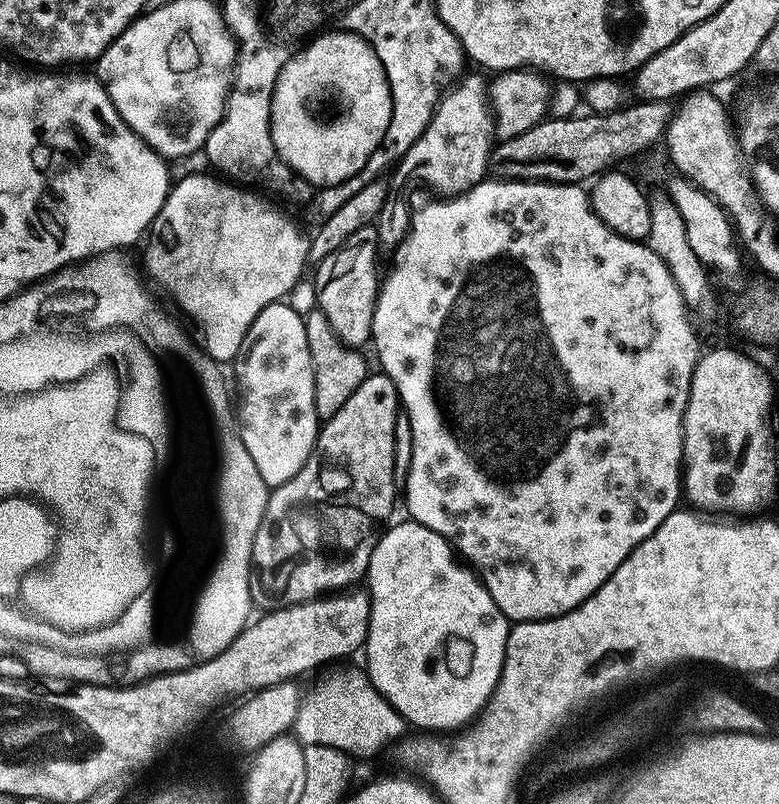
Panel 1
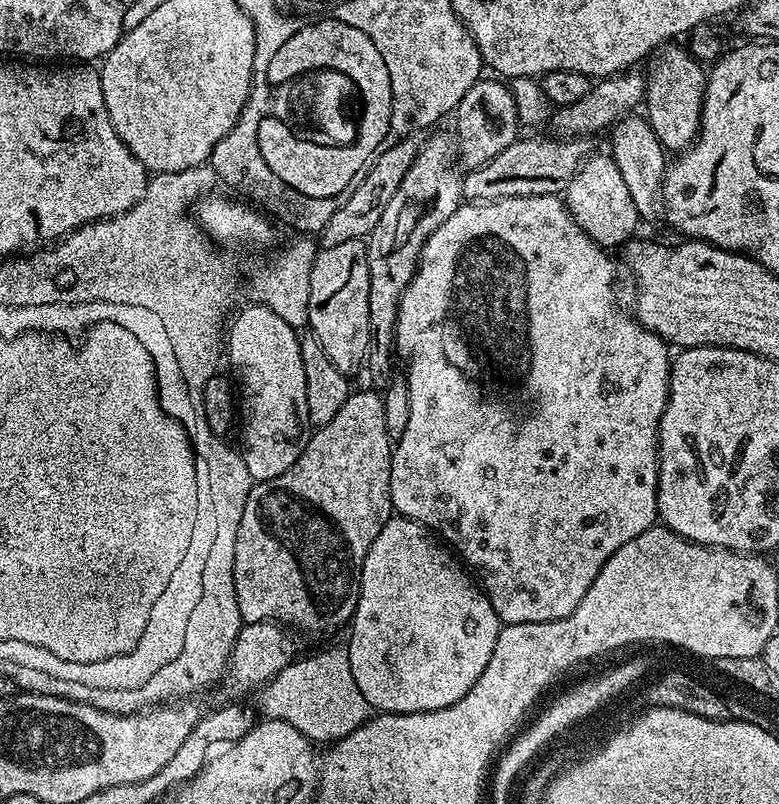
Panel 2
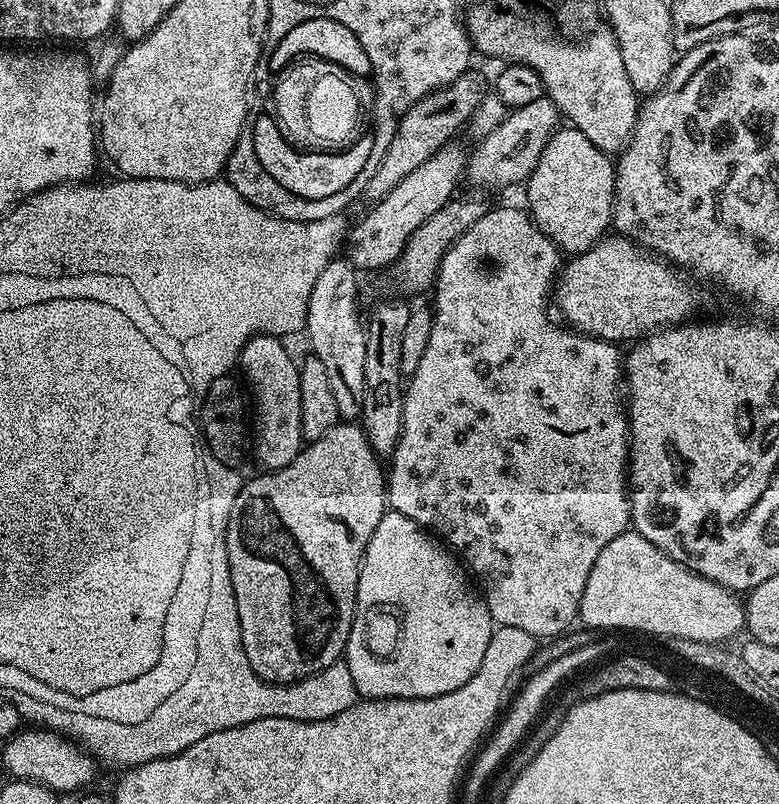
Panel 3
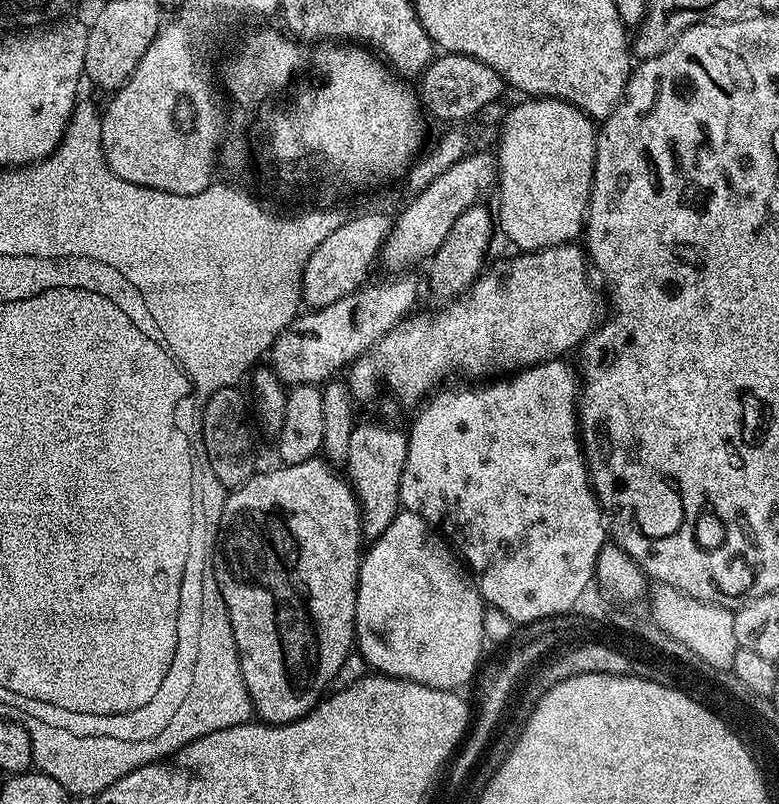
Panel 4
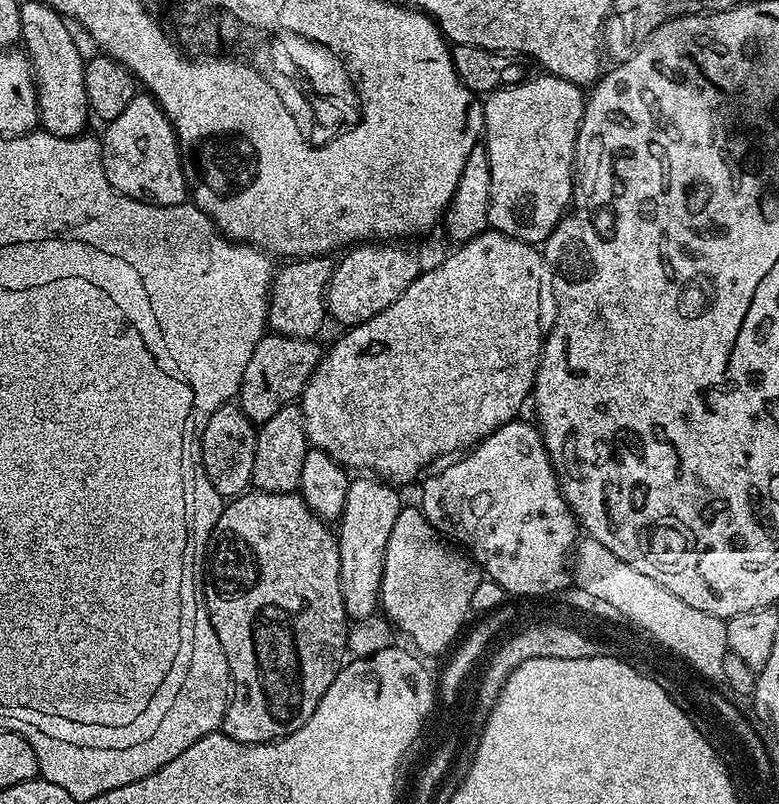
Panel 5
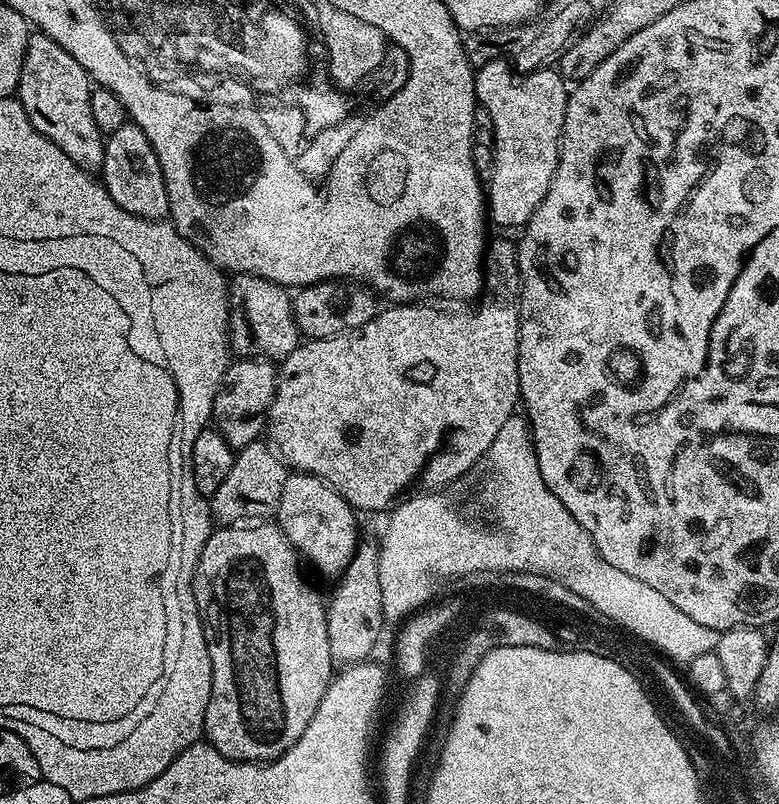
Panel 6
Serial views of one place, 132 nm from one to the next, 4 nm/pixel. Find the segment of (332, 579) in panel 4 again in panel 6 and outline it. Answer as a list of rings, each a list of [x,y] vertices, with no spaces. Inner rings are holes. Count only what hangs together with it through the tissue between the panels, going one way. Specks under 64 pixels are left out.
[[[252,522],[247,526],[217,527],[204,544],[196,570],[192,574],[192,595],[202,605],[204,640],[208,643],[208,657],[212,667],[212,696],[204,711],[204,736],[207,743],[212,744],[214,750],[218,750],[218,754],[228,760],[243,760],[246,764],[255,764],[278,759],[283,752],[290,750],[290,746],[294,746],[294,742],[298,742],[298,738],[302,738],[306,726],[310,726],[310,718],[314,718],[314,710],[318,710],[328,685],[332,683],[334,661],[330,654],[330,638],[326,634],[326,600],[304,581],[299,563],[301,561],[296,550],[275,523]]]

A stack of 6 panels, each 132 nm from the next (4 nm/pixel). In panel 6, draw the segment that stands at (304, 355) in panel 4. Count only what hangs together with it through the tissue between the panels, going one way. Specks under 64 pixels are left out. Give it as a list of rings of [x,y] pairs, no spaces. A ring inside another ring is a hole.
[[[236,358],[229,363],[210,410],[211,423],[232,449],[242,449],[250,442],[261,439],[268,423],[268,411],[276,396],[277,371],[273,361],[263,358]]]

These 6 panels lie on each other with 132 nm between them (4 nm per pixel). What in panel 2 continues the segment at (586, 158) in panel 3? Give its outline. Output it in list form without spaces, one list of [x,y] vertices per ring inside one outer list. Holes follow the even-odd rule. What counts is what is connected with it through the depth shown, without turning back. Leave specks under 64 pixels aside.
[[[589,155],[577,176],[568,183],[566,203],[574,222],[578,222],[583,232],[605,250],[613,250],[612,248],[616,247],[619,249],[637,235],[636,224],[641,223],[640,215],[611,155]]]

